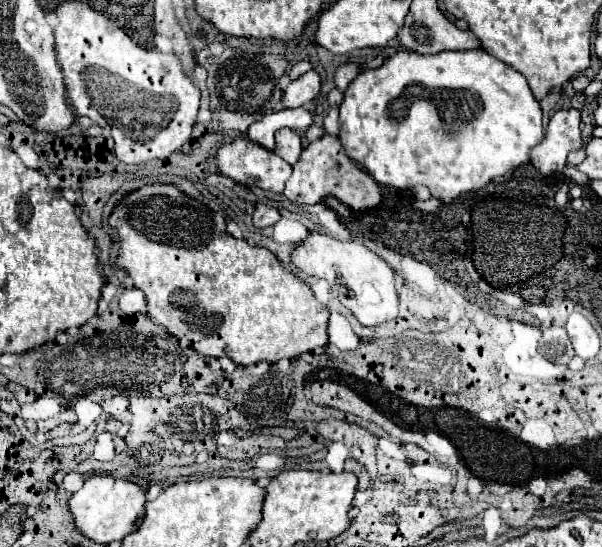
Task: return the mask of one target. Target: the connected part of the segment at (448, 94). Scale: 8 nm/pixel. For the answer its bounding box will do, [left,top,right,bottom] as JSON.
[340,48,542,204]

